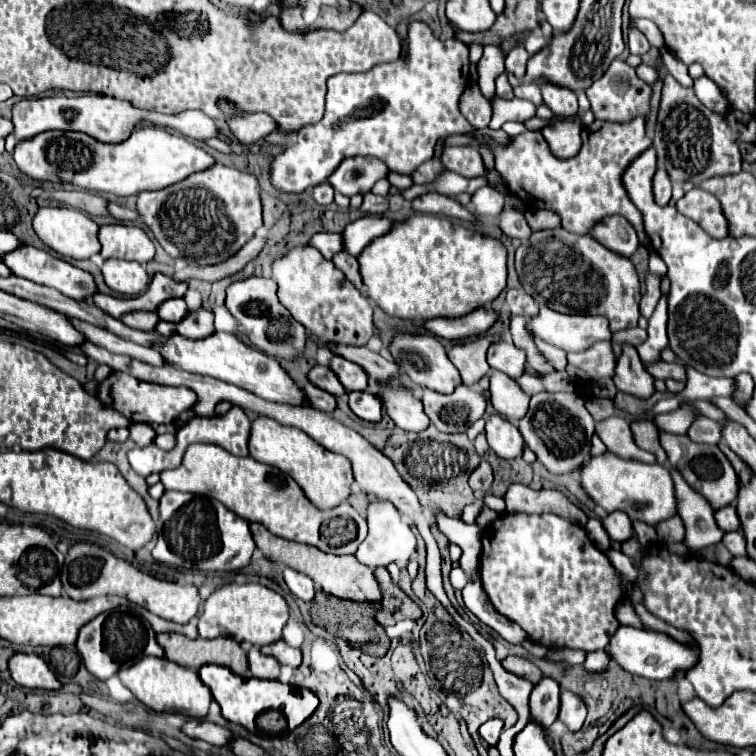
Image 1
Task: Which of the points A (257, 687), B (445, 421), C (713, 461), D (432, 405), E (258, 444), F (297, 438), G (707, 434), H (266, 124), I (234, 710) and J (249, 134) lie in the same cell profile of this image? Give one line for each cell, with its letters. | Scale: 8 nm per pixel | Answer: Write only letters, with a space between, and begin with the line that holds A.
A I
B D
C
E F
G
H J

